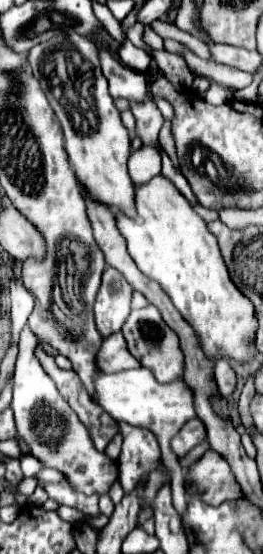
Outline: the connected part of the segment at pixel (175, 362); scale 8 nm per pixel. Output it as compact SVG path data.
M148 305L144 309L132 311L122 327L124 339L128 343L128 351L148 369L152 369L154 377L160 383L168 383L174 381L178 377L182 377L184 373L184 355L180 351L178 345L178 335L162 321L162 315L158 313L158 309L154 305Z

